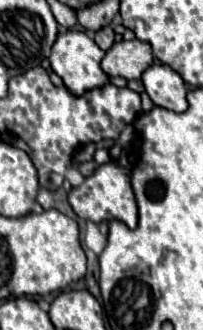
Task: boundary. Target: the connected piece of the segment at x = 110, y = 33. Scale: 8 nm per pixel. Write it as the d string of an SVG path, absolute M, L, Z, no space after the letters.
M104 26L104 28L96 30L92 36L94 36L96 44L98 44L102 50L108 50L108 48L114 44L114 30L112 30L112 26Z

